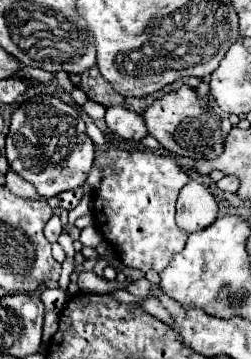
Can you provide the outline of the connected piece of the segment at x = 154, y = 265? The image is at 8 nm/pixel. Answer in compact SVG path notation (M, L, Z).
M87 120L87 134L101 148L97 154L97 166L101 168L103 178L93 192L95 224L103 238L117 250L125 266L143 272L161 272L169 264L169 258L181 252L187 242L187 234L177 230L175 224L175 202L181 188L191 182L191 176L165 152L127 152L113 148L91 120Z

